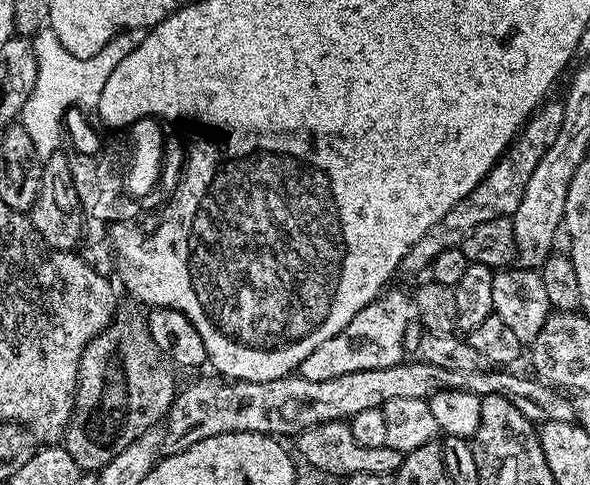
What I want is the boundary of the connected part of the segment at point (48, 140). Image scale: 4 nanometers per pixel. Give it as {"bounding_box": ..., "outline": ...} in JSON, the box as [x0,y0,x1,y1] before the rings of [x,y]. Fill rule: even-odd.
{"bounding_box":[18,28,145,160],"outline":[[[45,28],[36,31],[32,47],[38,60],[38,80],[34,80],[34,88],[22,108],[18,122],[26,128],[41,160],[47,160],[54,151],[61,149],[64,113],[72,107],[95,108],[106,80],[110,80],[110,72],[114,72],[125,56],[142,44],[144,36],[145,31],[142,30],[124,30],[113,36],[106,48],[98,52],[98,56],[79,58],[70,56],[70,52],[58,44],[58,36],[54,36],[52,30]]]}

